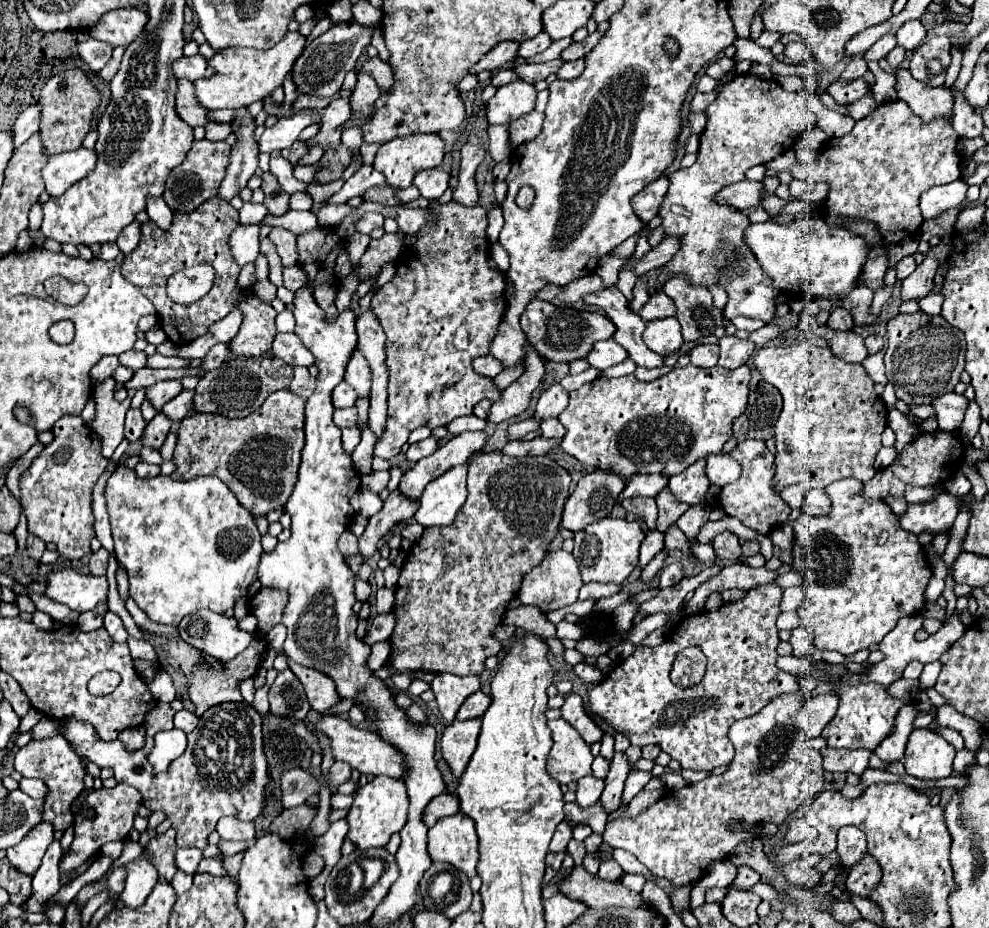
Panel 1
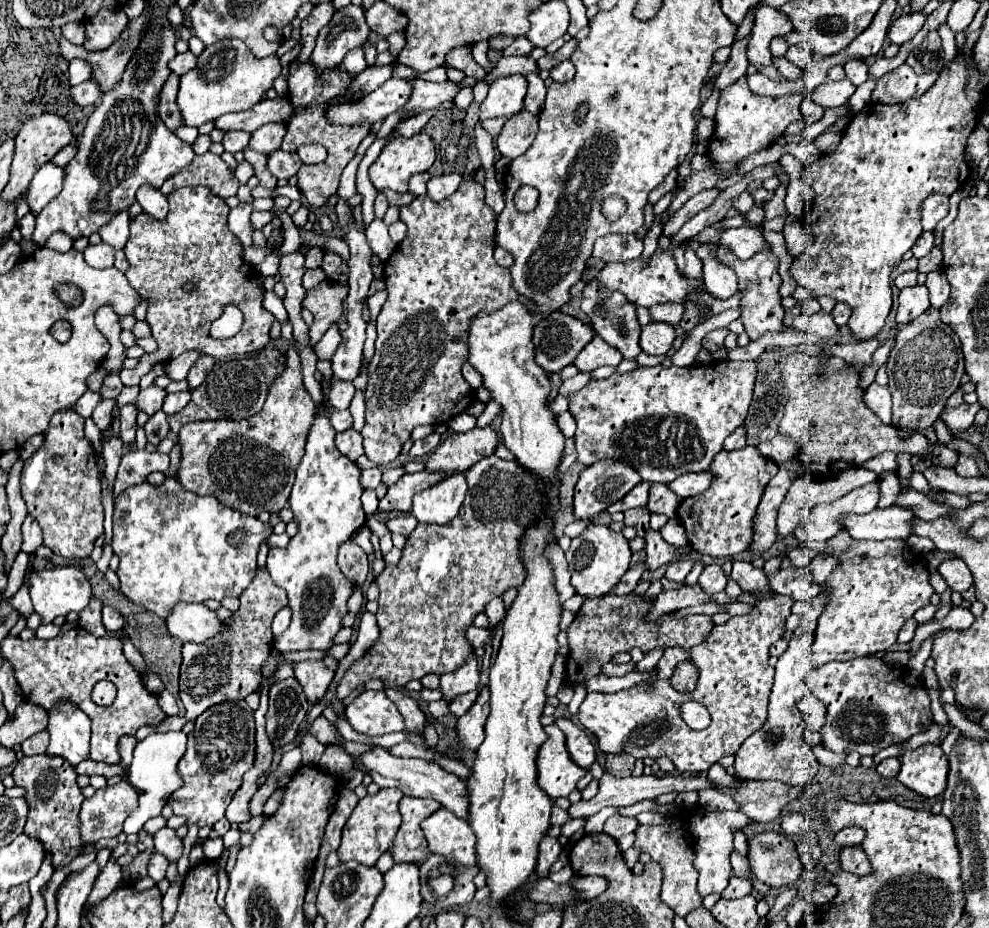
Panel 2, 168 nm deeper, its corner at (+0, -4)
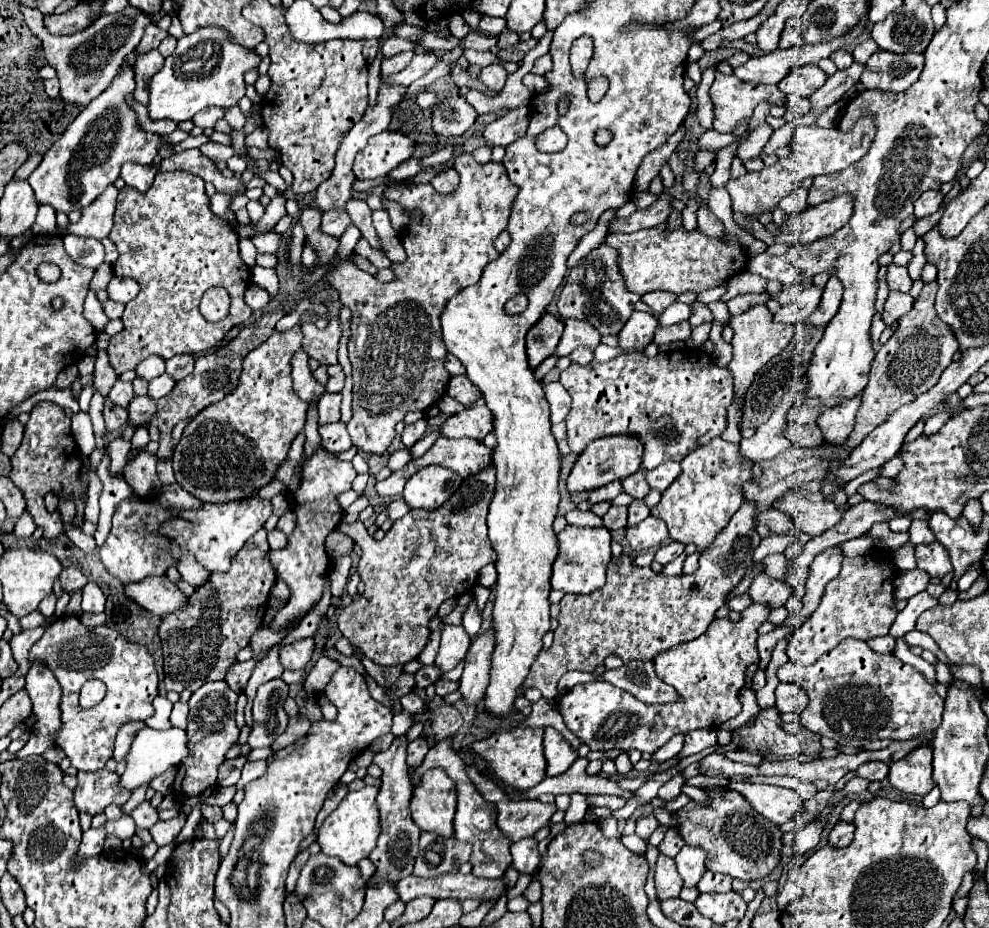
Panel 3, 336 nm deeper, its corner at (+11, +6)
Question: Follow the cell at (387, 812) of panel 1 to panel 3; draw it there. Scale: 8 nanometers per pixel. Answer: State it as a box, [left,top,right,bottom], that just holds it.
[317,786,381,866]

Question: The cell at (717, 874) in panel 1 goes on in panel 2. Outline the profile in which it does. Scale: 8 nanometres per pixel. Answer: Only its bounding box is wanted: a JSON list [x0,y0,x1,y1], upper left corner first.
[688,810,750,896]

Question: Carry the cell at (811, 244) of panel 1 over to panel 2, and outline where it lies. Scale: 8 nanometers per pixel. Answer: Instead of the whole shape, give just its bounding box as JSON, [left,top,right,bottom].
[718,226,770,260]

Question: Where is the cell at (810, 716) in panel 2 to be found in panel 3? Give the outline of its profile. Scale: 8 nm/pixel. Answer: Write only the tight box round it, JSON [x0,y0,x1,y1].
[775,682,809,716]

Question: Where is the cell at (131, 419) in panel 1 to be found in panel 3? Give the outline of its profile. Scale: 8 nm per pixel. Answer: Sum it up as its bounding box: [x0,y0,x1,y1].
[103,398,127,432]

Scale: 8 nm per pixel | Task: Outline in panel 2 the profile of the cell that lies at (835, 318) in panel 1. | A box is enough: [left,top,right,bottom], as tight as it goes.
[832,302,850,326]

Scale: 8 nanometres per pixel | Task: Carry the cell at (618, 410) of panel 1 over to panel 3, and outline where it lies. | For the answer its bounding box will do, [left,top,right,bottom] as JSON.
[559,348,733,470]

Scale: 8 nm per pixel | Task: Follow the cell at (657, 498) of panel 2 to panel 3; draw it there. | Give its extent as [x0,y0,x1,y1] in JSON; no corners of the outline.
[621,470,651,498]

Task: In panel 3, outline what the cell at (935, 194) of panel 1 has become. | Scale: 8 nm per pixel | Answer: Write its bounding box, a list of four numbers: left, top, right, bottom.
[915,190,943,218]

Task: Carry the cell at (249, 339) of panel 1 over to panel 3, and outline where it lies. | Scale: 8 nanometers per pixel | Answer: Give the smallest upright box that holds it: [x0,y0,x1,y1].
[107,170,253,376]

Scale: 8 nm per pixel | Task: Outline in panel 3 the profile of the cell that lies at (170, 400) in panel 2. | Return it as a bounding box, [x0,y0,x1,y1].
[149,374,175,400]

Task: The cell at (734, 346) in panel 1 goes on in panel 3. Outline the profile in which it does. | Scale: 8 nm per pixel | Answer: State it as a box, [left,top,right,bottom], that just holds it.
[689,302,713,326]

